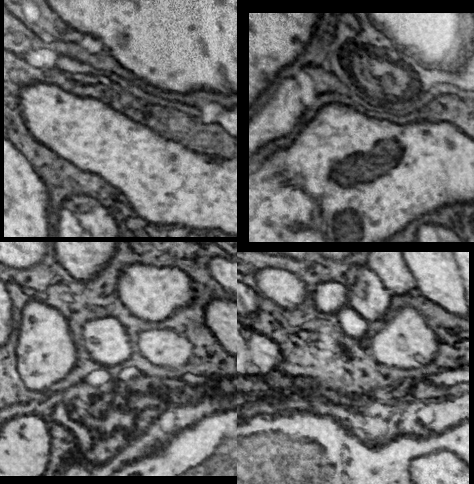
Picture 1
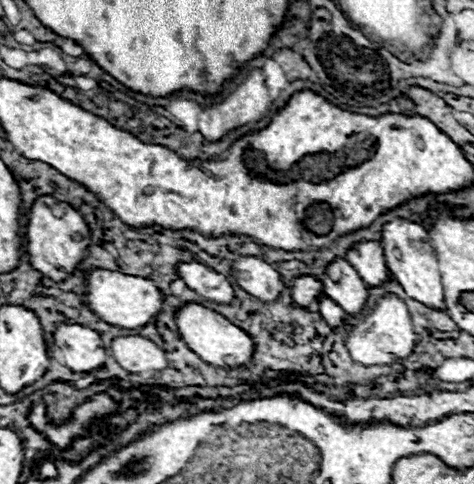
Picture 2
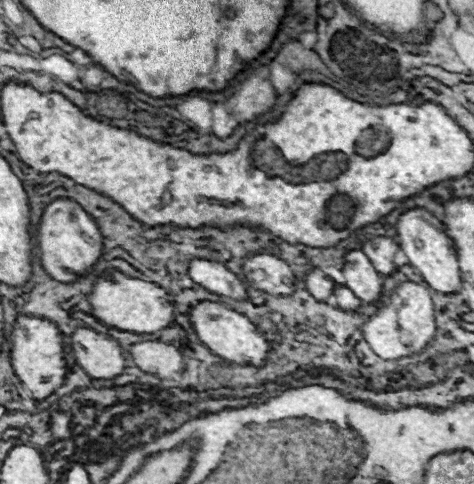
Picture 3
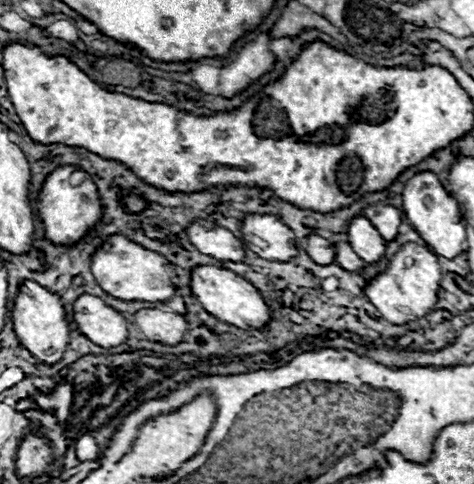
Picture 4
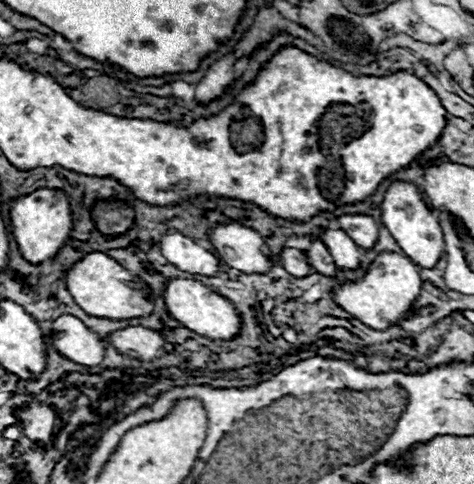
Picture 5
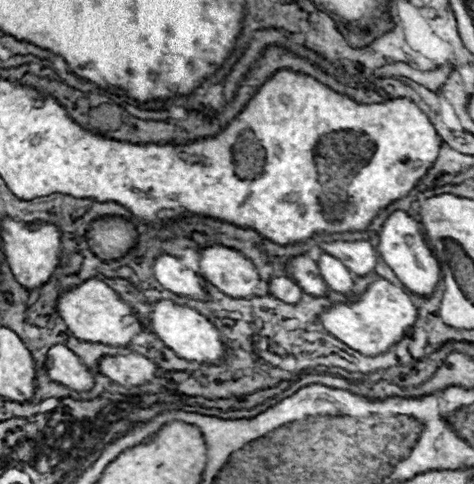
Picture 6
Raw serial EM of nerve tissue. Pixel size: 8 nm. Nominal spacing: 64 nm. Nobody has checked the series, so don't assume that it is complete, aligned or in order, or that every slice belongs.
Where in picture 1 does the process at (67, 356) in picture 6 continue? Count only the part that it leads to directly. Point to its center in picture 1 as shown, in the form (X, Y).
(105, 339)

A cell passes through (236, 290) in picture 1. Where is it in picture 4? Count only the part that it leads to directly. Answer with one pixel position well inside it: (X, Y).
(211, 241)

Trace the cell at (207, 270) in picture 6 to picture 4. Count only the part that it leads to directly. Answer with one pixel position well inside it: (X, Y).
(263, 234)

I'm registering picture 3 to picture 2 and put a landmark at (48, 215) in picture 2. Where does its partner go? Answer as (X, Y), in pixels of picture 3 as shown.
(67, 227)

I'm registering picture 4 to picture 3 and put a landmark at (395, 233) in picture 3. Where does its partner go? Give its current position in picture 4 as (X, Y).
(404, 202)

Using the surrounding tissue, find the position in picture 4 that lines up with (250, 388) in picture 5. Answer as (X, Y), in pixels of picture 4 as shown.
(264, 370)

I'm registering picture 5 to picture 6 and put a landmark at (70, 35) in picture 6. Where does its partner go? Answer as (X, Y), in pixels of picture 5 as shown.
(68, 4)

